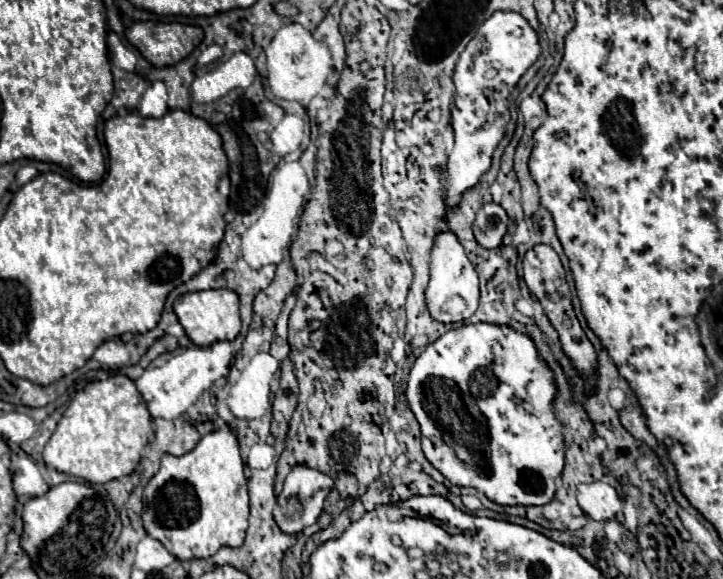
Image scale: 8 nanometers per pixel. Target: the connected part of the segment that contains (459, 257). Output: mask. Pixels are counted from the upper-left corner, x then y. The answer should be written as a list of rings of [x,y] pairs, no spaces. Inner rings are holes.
[[[442,232],[436,236],[430,262],[430,284],[426,288],[426,304],[432,318],[444,324],[468,320],[478,308],[478,274],[472,262],[466,258],[456,236],[450,232]],[[454,298],[458,298],[456,304]]]

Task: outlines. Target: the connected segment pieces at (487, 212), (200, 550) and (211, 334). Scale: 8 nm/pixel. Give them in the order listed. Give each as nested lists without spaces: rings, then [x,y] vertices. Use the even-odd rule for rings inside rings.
[[[488,202],[478,210],[474,222],[474,236],[480,246],[496,248],[502,242],[502,236],[506,234],[506,226],[508,226],[506,210],[496,202]]]
[[[224,424],[220,430],[206,434],[206,436],[196,444],[194,450],[190,450],[190,452],[186,452],[186,454],[182,454],[182,456],[166,454],[166,456],[162,458],[160,470],[156,472],[156,476],[154,476],[154,478],[146,484],[146,488],[144,488],[144,512],[142,512],[142,520],[144,520],[146,532],[148,532],[152,538],[160,540],[160,542],[166,546],[166,550],[168,550],[170,554],[174,554],[178,560],[184,560],[184,562],[186,562],[186,560],[192,560],[192,558],[210,558],[210,556],[216,554],[222,546],[240,546],[240,544],[244,542],[246,528],[248,528],[248,480],[246,480],[246,476],[244,476],[244,462],[242,462],[242,456],[240,456],[240,444],[238,444],[238,438],[236,438],[236,434],[234,434],[234,430],[232,430],[230,424]]]
[[[226,288],[220,290],[202,290],[202,292],[186,292],[178,296],[174,302],[174,312],[184,326],[188,338],[198,346],[210,346],[216,340],[234,340],[240,332],[240,312],[238,312],[238,294]]]

